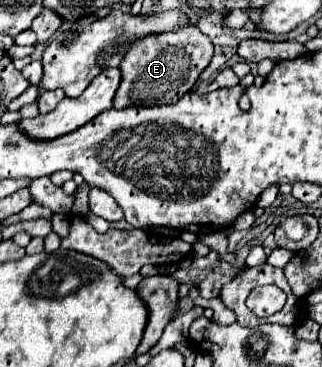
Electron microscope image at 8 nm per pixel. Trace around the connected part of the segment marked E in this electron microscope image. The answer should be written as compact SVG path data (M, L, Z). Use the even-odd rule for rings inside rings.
M195 26L137 40L121 62L123 82L115 94L113 108L121 110L127 106L175 104L181 96L185 96L193 88L195 80L209 66L211 58L213 58L213 44Z

